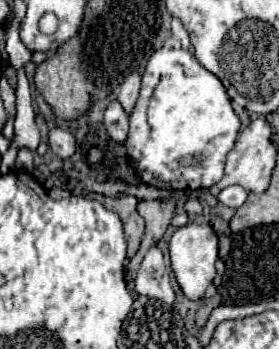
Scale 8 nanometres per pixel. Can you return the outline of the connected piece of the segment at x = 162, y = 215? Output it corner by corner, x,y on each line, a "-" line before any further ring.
141,200
137,204
137,212
145,220
145,236
143,236
139,252
131,258
131,262
127,266
129,280
133,280
137,276
139,264
143,262
143,256
147,254
147,250
163,238
171,218
175,216
175,202
173,200

